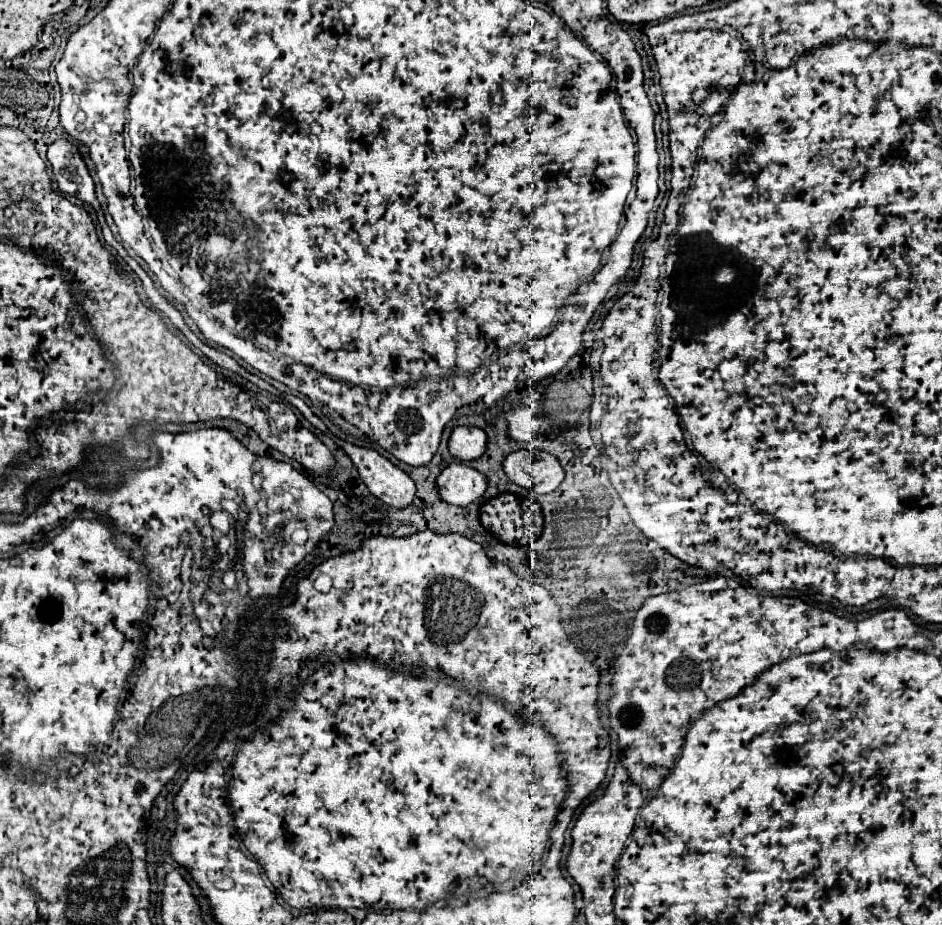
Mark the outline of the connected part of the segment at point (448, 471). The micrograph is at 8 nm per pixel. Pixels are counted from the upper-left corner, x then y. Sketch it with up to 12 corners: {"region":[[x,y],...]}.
{"region":[[466,463],[448,465],[438,493],[452,505],[470,505],[488,487],[486,475]]}

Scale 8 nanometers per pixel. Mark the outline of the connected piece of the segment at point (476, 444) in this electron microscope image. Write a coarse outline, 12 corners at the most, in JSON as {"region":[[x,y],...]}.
{"region":[[454,427],[448,447],[462,461],[486,451],[480,427]]}

